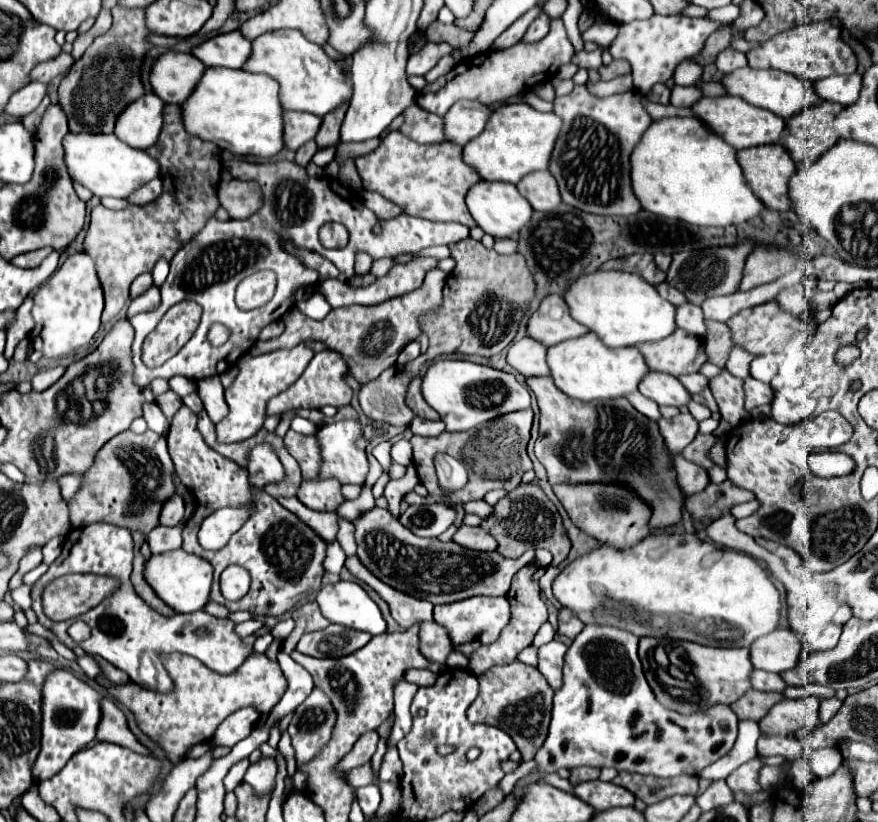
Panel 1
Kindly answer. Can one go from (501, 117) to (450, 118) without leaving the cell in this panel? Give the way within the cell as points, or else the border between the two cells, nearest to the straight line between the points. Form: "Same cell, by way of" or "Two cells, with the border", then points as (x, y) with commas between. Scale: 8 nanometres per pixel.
Two cells, with the border (463, 147), (468, 142), (471, 142), (472, 138), (476, 138), (478, 134), (482, 133), (482, 130), (487, 126), (489, 117), (491, 117), (492, 108)

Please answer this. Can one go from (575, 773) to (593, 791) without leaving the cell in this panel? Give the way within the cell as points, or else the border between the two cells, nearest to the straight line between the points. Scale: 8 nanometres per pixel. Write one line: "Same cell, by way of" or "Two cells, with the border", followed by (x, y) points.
Two cells, with the border (573, 785), (589, 781), (596, 781), (597, 779), (599, 779)

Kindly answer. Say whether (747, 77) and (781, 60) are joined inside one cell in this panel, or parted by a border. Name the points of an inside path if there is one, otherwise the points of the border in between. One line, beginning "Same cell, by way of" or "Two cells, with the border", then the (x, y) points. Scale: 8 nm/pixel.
Two cells, with the border (748, 65), (755, 69), (781, 70), (782, 72), (794, 74), (794, 76), (797, 76), (798, 78), (803, 78), (804, 80), (810, 81), (812, 83)

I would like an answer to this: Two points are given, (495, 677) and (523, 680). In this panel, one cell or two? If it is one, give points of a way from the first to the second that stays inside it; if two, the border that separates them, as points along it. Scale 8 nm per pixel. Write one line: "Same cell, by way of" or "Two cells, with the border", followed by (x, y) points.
Same cell, by way of (509, 681)

